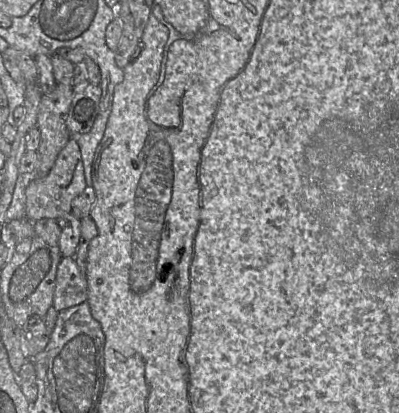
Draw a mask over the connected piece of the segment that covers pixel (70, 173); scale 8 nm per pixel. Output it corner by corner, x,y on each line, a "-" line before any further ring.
70,139
60,151
49,171
42,178
29,178
25,189
26,218
36,222
43,218
59,219
72,210
73,200
87,187
80,147
77,140

